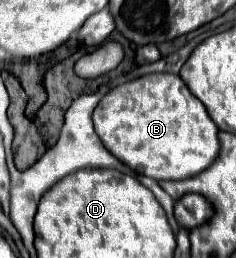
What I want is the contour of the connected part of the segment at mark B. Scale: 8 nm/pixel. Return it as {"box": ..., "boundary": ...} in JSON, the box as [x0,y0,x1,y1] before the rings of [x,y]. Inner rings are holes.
{"box":[93,74,219,180],"boundary":[[[147,74],[113,88],[93,112],[103,146],[137,174],[155,180],[187,180],[207,170],[219,156],[219,128],[175,74]]]}

